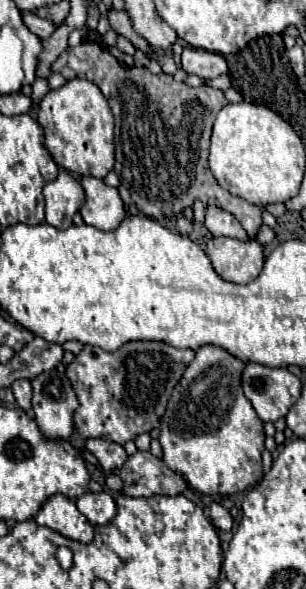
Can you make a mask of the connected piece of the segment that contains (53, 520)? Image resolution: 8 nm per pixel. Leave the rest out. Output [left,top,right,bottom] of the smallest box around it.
[35,495,93,543]

